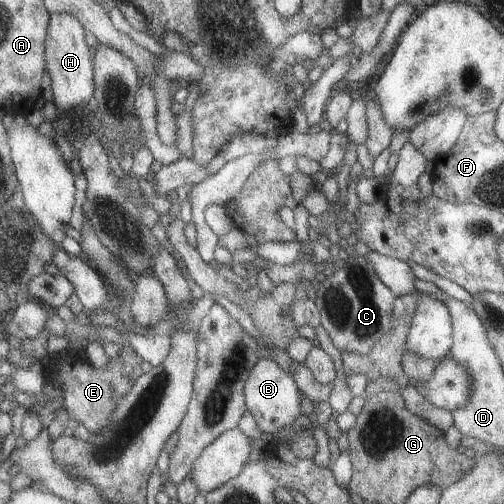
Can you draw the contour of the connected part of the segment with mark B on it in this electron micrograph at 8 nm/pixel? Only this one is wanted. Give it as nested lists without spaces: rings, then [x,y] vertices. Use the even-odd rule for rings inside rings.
[[[258,358],[249,370],[243,384],[243,398],[246,410],[251,414],[264,438],[273,433],[285,432],[299,416],[299,389],[292,377],[284,372],[272,359]]]

